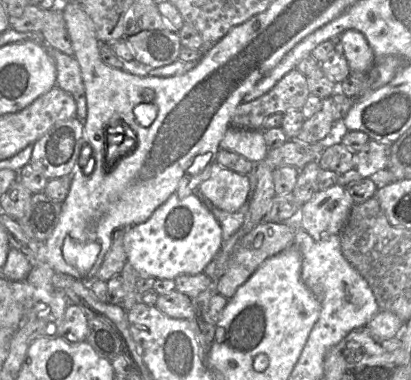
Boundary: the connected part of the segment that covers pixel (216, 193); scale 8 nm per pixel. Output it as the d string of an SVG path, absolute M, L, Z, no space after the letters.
M214 162L209 177L198 188L215 207L233 213L246 202L250 180L247 175L236 173Z

